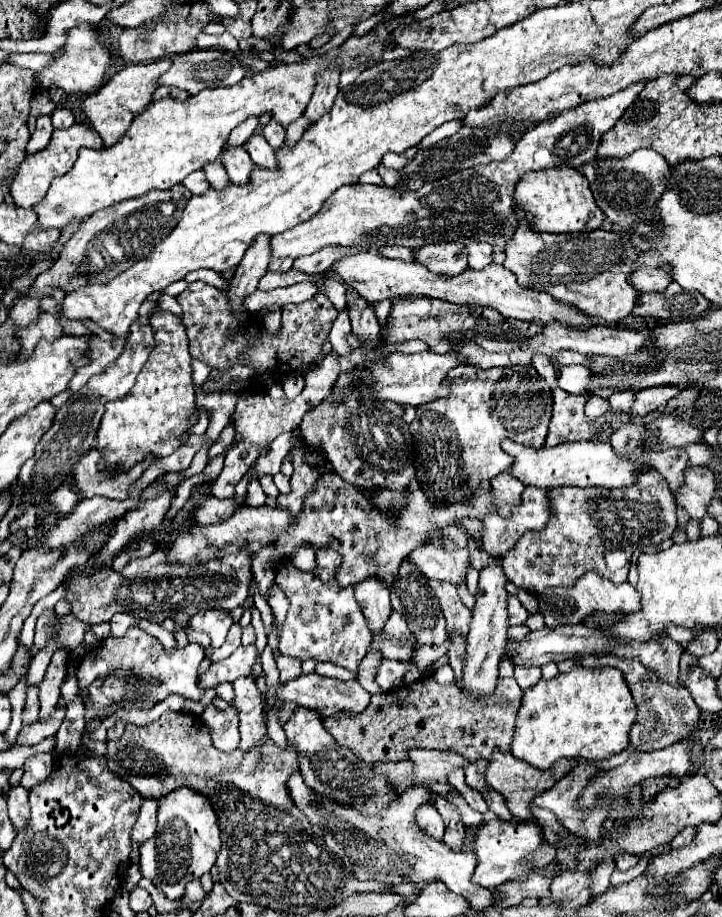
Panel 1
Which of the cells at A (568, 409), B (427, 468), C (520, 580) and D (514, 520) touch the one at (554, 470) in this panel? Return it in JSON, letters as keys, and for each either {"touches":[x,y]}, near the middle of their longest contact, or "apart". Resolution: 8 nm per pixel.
{"A":{"touches":[570,441]},"B":{"touches":[517,443]},"C":{"touches":[598,485]},"D":{"touches":[535,487]}}

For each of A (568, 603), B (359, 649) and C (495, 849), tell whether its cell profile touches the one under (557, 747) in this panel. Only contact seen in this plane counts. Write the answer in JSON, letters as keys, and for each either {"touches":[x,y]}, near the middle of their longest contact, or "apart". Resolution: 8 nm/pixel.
{"A":"apart","B":"apart","C":"apart"}

